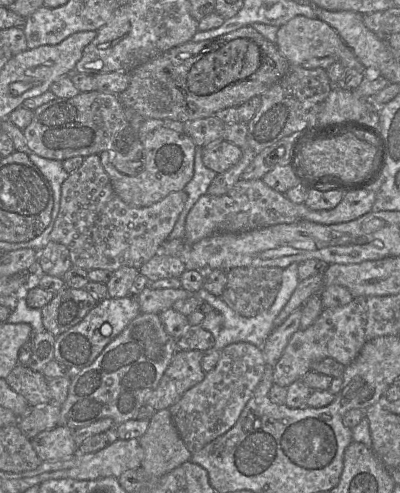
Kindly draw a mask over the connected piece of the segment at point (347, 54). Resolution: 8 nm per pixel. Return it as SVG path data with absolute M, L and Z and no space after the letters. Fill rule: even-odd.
M296 16L277 29L276 47L287 59L290 67L298 67L312 58L334 57L346 69L352 68L367 76L370 72L357 59L352 50L343 42L336 31L327 23L315 18Z

